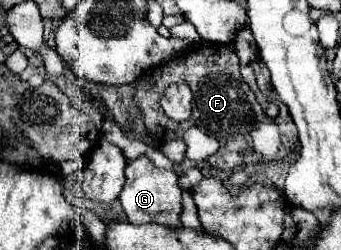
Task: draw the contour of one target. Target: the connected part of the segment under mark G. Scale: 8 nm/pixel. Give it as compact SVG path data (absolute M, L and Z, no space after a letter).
M140 156L126 166L126 184L120 194L120 202L124 206L126 218L134 224L160 224L172 230L182 228L182 190L178 186L178 176L174 170L156 168L146 156Z

